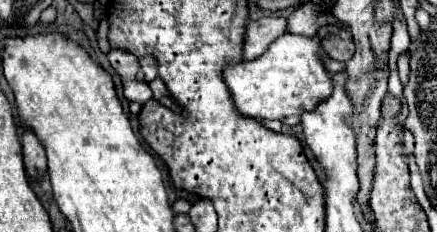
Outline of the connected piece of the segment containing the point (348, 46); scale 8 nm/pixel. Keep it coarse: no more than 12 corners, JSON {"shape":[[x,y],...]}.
{"shape":[[348,29],[322,39],[322,49],[336,61],[354,55]]}

